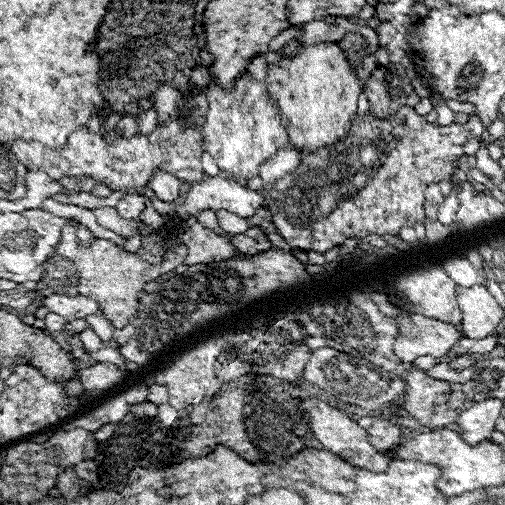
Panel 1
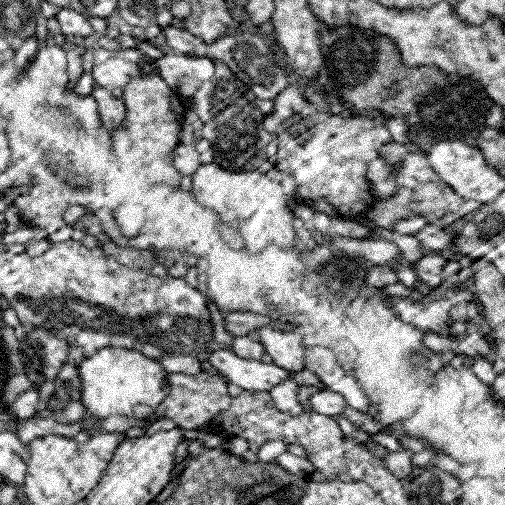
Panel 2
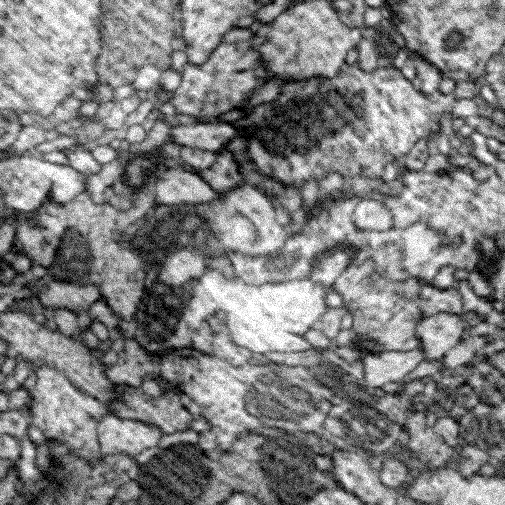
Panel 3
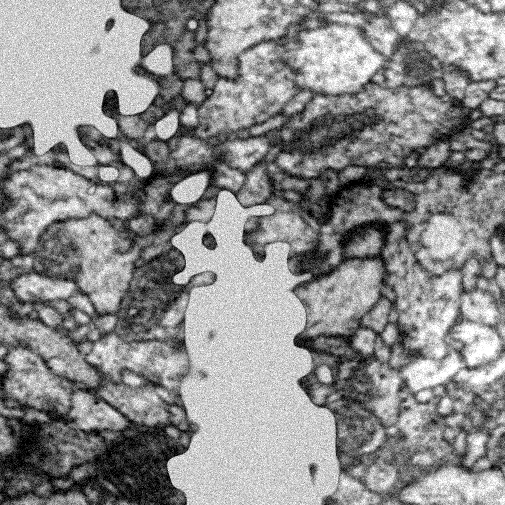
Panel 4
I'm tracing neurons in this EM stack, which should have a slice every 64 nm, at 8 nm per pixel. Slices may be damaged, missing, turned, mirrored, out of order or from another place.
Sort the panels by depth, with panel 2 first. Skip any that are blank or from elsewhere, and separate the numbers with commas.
2, 1, 3, 4

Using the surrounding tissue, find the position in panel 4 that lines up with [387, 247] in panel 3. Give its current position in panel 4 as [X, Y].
[415, 232]

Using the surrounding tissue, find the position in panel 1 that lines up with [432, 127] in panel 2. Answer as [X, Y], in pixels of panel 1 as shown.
[142, 428]

